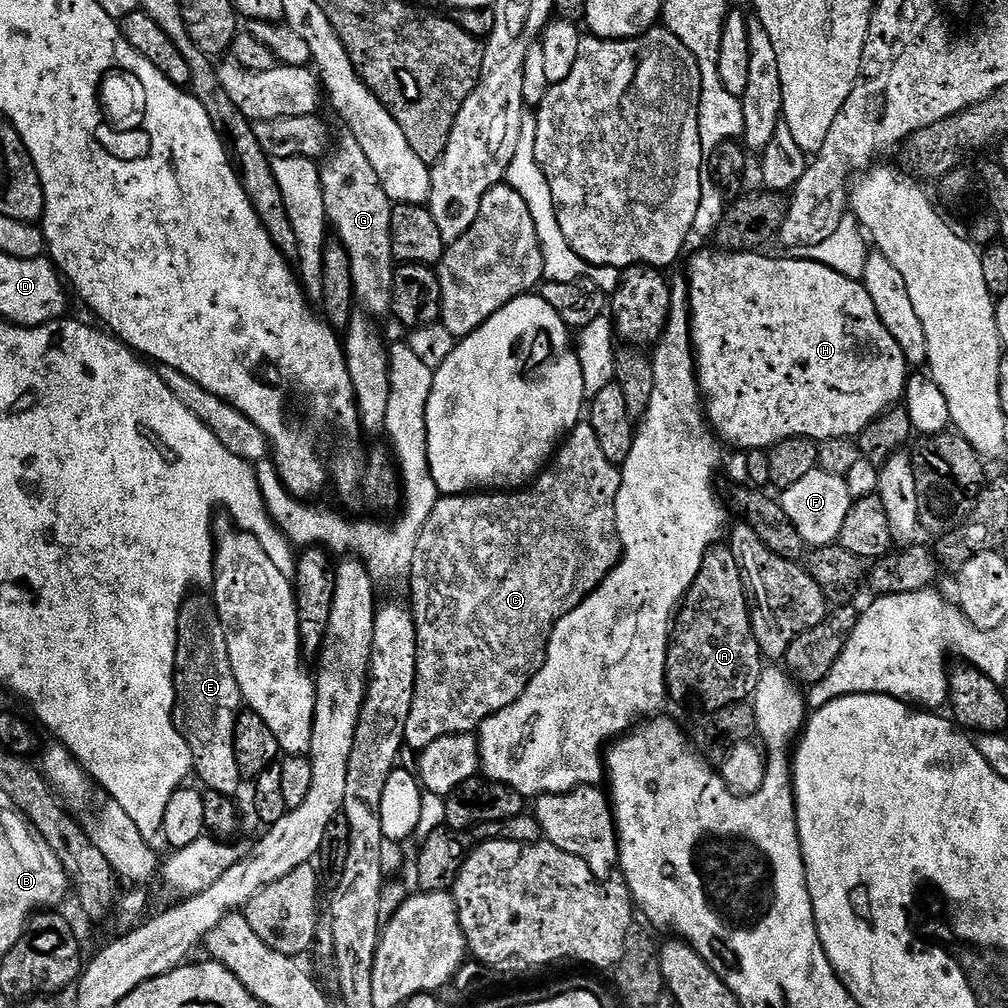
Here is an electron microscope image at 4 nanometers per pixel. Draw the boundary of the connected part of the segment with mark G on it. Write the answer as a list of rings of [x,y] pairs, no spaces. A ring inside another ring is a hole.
[[[349,135],[329,151],[320,168],[320,184],[326,219],[342,243],[351,266],[355,305],[372,318],[388,316],[396,259],[392,246],[393,203],[381,188],[374,167],[357,140]]]

